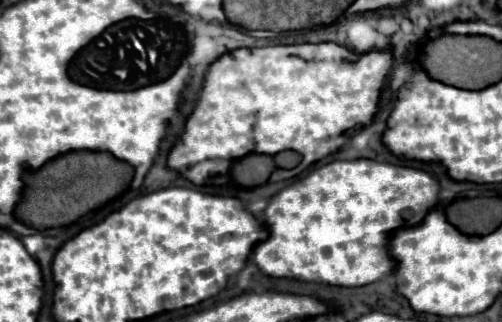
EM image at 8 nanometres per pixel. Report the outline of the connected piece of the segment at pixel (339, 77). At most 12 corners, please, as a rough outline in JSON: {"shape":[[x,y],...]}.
{"shape":[[234,49],[168,169],[200,185],[248,153],[298,171],[368,125],[388,51]]}

